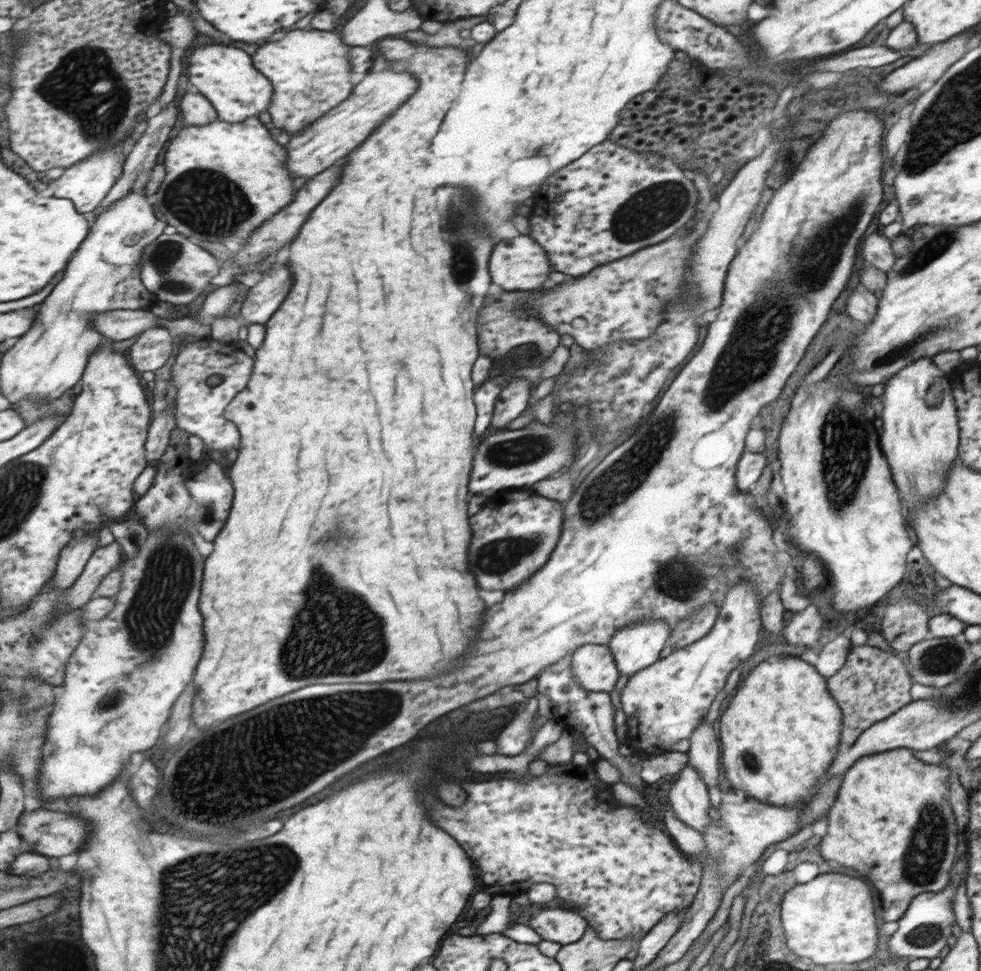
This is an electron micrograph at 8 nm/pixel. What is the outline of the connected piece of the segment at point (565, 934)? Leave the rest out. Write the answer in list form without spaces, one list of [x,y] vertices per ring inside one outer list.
[[[542,910],[532,914],[530,926],[544,939],[562,946],[582,938],[589,927],[588,921],[574,910]]]

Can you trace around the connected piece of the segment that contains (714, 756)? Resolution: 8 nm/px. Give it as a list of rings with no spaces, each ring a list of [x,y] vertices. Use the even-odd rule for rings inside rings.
[[[706,714],[692,733],[690,740],[689,764],[696,769],[697,774],[706,783],[707,788],[718,785],[718,758],[720,748],[714,735],[712,723],[706,723]]]

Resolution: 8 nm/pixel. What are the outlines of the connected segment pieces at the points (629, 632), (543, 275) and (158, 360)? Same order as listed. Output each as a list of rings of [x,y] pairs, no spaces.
[[[638,618],[617,630],[607,644],[620,675],[631,677],[660,659],[671,630],[661,618]]]
[[[519,235],[512,240],[494,242],[498,244],[490,258],[490,276],[492,282],[499,284],[506,291],[532,291],[539,290],[545,283],[549,283],[548,274],[553,270],[544,248],[532,237]]]
[[[156,327],[139,334],[128,343],[131,367],[137,372],[155,371],[162,368],[172,352],[172,334],[165,327]]]

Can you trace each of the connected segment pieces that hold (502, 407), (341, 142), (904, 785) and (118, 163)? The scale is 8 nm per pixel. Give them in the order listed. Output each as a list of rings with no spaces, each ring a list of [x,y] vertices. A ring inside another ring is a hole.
[[[516,377],[502,390],[491,418],[493,429],[503,430],[504,427],[508,427],[510,422],[516,420],[524,410],[527,410],[531,385],[532,383],[528,379]]]
[[[390,68],[370,70],[360,84],[353,86],[350,98],[344,100],[344,104],[338,104],[334,110],[324,114],[320,120],[309,124],[302,132],[292,135],[289,140],[290,144],[285,145],[285,149],[288,150],[288,162],[286,162],[288,170],[294,174],[294,178],[298,178],[298,176],[312,178],[312,176],[320,174],[322,170],[330,168],[336,160],[348,156],[354,148],[358,148],[374,132],[374,128],[378,128],[382,124],[382,120],[390,118],[400,108],[400,104],[404,104],[416,92],[416,88],[418,88],[418,80],[410,72],[392,72]]]
[[[897,748],[862,756],[862,758],[853,762],[853,765],[843,774],[843,781],[840,785],[840,790],[838,791],[840,796],[836,797],[836,804],[833,804],[830,807],[830,816],[827,815],[830,824],[828,825],[828,834],[824,836],[824,840],[821,840],[820,852],[822,852],[822,858],[826,858],[826,860],[834,860],[834,862],[840,862],[840,864],[846,866],[846,868],[870,868],[870,870],[858,870],[858,872],[864,874],[864,876],[868,876],[868,880],[870,880],[872,884],[882,884],[882,886],[874,886],[874,890],[878,890],[878,894],[880,894],[882,910],[884,910],[882,918],[884,918],[886,922],[896,922],[897,920],[900,920],[915,896],[925,892],[940,892],[949,883],[948,880],[950,880],[950,874],[948,874],[948,872],[950,872],[950,868],[952,868],[952,864],[954,864],[956,842],[958,842],[956,816],[954,816],[952,806],[948,800],[949,772],[949,768],[943,763],[938,765],[929,764],[914,756],[912,749]]]
[[[137,129],[136,133],[132,131],[132,136],[126,142],[120,143],[119,146],[109,148],[107,151],[95,152],[95,155],[84,159],[74,167],[66,168],[62,176],[53,180],[55,184],[54,196],[75,201],[76,208],[80,213],[96,210],[102,204],[114,183],[122,175],[124,161],[128,153],[134,148],[141,133],[141,129]]]

